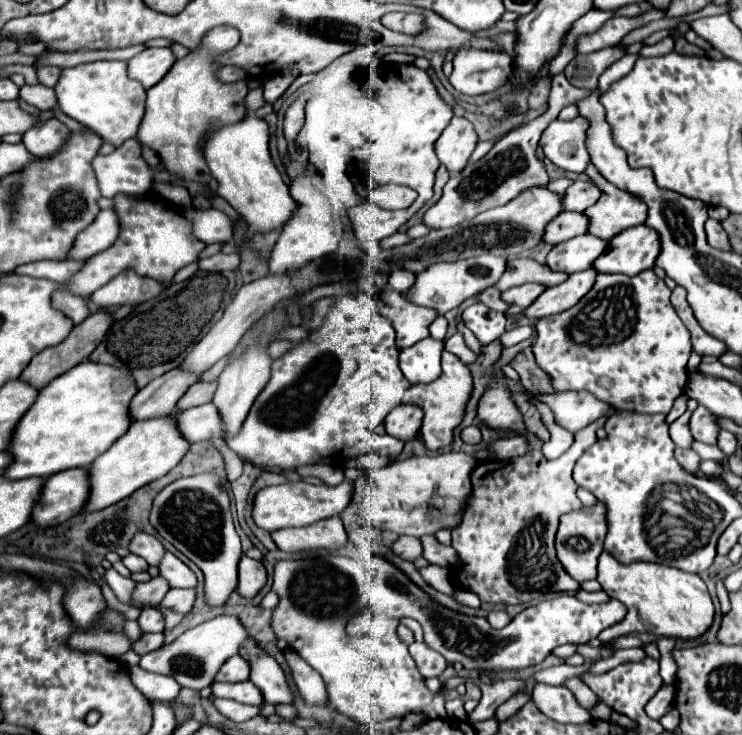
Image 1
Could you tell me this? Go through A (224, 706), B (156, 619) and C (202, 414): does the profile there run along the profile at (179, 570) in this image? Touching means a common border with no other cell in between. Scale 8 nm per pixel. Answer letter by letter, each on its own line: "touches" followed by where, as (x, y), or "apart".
A: apart
B: apart
C: apart

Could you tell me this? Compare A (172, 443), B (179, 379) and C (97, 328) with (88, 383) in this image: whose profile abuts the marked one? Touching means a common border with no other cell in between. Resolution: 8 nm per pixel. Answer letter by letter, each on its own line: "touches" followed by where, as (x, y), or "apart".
A: touches (112, 444)
B: touches (129, 406)
C: touches (63, 373)

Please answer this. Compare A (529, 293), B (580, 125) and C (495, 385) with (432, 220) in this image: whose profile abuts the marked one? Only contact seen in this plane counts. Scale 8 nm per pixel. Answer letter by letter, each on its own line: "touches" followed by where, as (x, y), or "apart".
A: apart
B: touches (543, 129)
C: apart

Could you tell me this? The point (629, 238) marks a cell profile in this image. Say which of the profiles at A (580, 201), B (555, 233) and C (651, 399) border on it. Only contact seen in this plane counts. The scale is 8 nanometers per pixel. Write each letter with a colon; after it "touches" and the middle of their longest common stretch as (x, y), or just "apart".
A: apart
B: apart
C: touches (626, 274)

